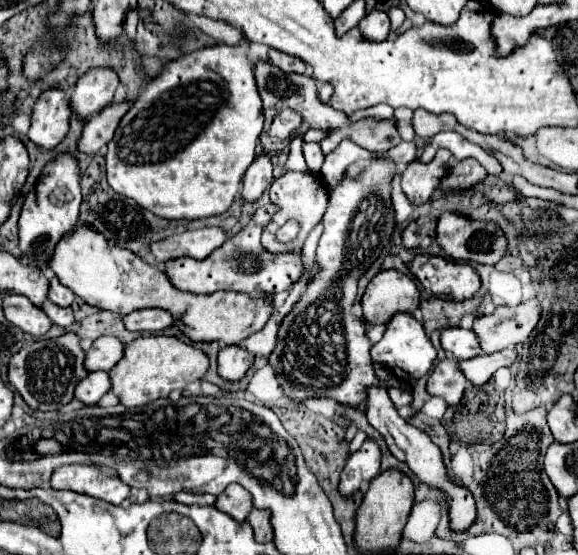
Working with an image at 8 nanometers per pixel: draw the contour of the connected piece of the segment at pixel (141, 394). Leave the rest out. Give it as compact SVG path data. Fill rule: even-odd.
M141 336L125 346L123 358L111 368L111 392L127 408L167 398L171 390L183 390L187 384L201 380L209 368L209 358L173 336Z

